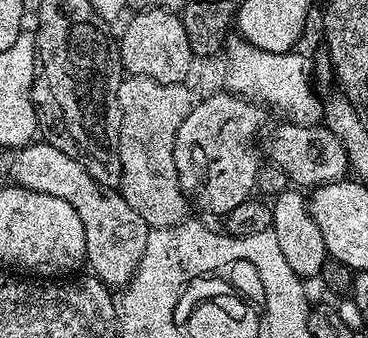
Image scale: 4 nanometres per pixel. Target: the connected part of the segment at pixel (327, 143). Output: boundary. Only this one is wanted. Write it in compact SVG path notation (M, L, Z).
M279 123L271 133L271 142L267 145L269 161L285 171L288 182L295 187L307 185L314 187L334 181L342 181L348 176L347 152L341 147L341 141L326 125L289 125Z

